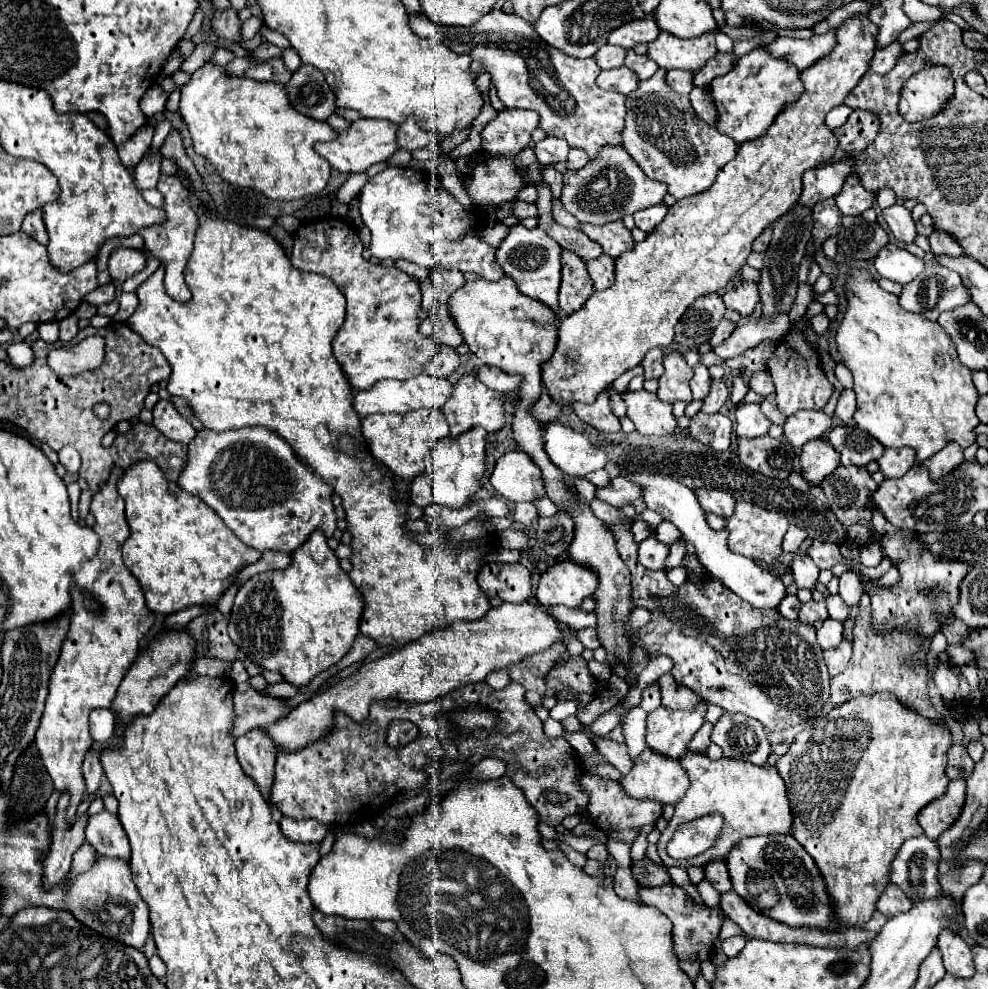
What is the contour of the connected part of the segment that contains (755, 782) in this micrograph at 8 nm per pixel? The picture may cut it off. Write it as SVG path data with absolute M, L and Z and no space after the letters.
M687 754L681 758L681 766L689 774L689 790L685 796L675 804L675 814L661 834L659 840L659 856L665 866L681 866L689 868L693 864L679 864L673 860L665 848L667 842L671 840L675 828L683 822L691 822L695 818L719 812L725 820L725 850L709 850L703 856L695 858L695 864L705 868L713 860L723 860L729 856L729 848L737 844L737 840L743 840L745 836L757 836L757 834L789 834L791 824L793 824L793 814L789 806L789 798L785 792L785 782L781 780L777 768L765 764L765 766L755 766L743 760L731 760L731 758L721 758L721 760L711 760L707 754Z

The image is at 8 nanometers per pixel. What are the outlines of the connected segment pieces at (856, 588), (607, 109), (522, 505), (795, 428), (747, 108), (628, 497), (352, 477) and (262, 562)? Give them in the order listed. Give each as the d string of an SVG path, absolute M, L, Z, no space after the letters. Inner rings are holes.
M845 572L839 578L839 594L847 604L851 604L851 606L859 604L859 598L863 594L863 586L861 586L861 580L855 572Z
M491 10L477 24L461 30L455 38L455 30L437 32L437 26L425 14L411 14L409 26L417 36L441 38L455 44L453 50L471 54L473 60L485 64L491 80L497 88L499 100L509 108L535 110L541 120L539 126L545 134L565 138L571 148L583 148L591 156L597 156L605 144L621 144L621 130L625 124L625 96L601 90L595 84L601 68L593 58L571 58L561 50L549 48L533 30L533 26L515 14ZM447 32L451 32L447 40Z
M517 502L515 504L515 510L513 510L513 520L517 522L517 526L521 526L523 530L527 530L535 518L539 516L537 512L537 506L533 502Z
M801 410L787 418L785 422L785 440L795 448L805 446L811 440L823 438L833 428L833 418L819 410Z
M765 48L751 50L735 62L729 74L711 82L711 96L719 110L717 130L731 136L737 144L759 138L769 130L773 118L779 116L783 108L795 104L797 96L801 96L801 90L801 72L793 68L793 64L775 60L775 56L771 56Z
M613 478L613 484L607 488L597 490L597 498L603 502L609 502L613 506L627 506L629 502L641 498L641 484L633 484L629 478Z
M197 212L199 218L201 218L201 226L197 230L197 236L195 236L195 248L193 248L193 254L189 258L189 264L185 268L185 280L187 280L187 286L189 290L193 292L193 300L187 302L187 304L181 304L181 302L175 302L163 288L163 268L157 268L157 272L153 276L149 276L139 288L137 288L137 296L139 296L139 308L133 312L133 316L127 320L129 322L129 328L133 328L133 332L137 332L147 344L159 348L163 352L163 356L167 358L167 362L171 364L171 378L169 378L169 394L171 396L177 396L177 398L183 398L191 410L195 412L195 416L203 422L205 428L213 430L213 432L225 432L225 430L237 430L237 428L247 428L247 426L265 426L269 428L271 432L277 432L295 452L295 456L309 468L313 470L317 476L321 476L321 480L325 484L329 484L333 488L335 494L341 496L343 500L343 508L345 508L345 514L347 514L347 532L353 536L353 554L351 554L351 564L353 564L353 570L349 572L349 578L357 584L357 588L361 590L363 598L365 598L365 612L363 612L363 618L361 618L361 634L375 640L375 644L379 648L391 648L391 650L397 650L401 648L403 644L407 642L413 642L417 640L419 636L423 636L425 632L433 630L433 628L445 628L449 626L453 620L477 620L481 618L489 608L489 598L485 596L485 592L479 590L479 584L477 584L477 574L481 570L481 558L491 554L495 544L487 544L489 540L489 534L487 534L487 516L475 516L473 520L469 520L467 524L459 526L459 530L451 530L451 536L447 534L447 546L443 550L433 550L431 546L425 546L425 544L419 544L415 542L413 538L409 538L407 530L405 530L405 522L407 522L407 508L409 508L409 498L405 496L403 500L397 500L397 490L395 490L395 482L393 482L393 476L389 472L389 468L385 468L383 464L379 464L377 460L373 460L373 456L367 452L365 444L361 442L361 420L357 416L357 412L353 412L353 406L351 406L351 400L353 400L353 390L351 386L347 384L343 372L341 372L341 366L337 364L337 360L333 358L333 352L331 352L331 342L333 342L333 336L339 332L339 328L343 326L343 320L345 320L345 296L341 294L341 290L327 278L327 276L321 276L321 274L307 274L307 272L301 272L301 270L295 270L291 268L291 262L289 258L285 256L283 248L265 232L261 230L255 230L255 228L243 228L243 226L237 226L233 222L221 222L215 218L213 212ZM343 436L349 436L353 438L355 442L355 454L347 454L347 452L341 452L341 446L339 446L339 440Z
M263 552L263 556L255 564L249 564L247 568L241 570L241 574L237 576L237 582L245 582L247 578L251 578L259 572L283 570L289 564L291 564L291 554L289 552Z

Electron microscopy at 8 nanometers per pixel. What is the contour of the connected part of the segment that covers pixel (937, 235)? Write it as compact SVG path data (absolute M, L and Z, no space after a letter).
M933 232L929 234L929 244L931 244L931 252L937 256L961 256L963 248L945 232Z

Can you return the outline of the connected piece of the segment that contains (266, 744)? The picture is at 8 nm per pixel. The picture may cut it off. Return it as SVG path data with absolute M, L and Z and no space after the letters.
M261 728L249 730L241 738L237 738L235 752L243 772L257 784L261 796L265 796L269 802L269 792L273 784L273 766L275 766L271 738L265 736Z

